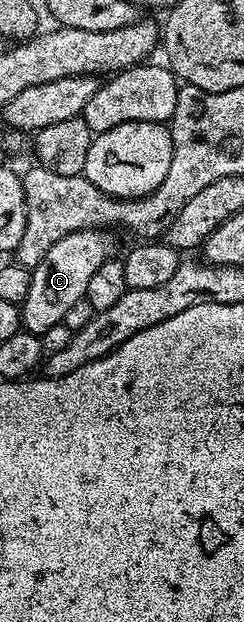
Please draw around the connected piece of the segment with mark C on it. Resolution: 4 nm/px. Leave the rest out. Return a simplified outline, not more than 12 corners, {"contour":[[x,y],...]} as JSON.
{"contour":[[103,230],[57,240],[31,270],[22,329],[41,336],[112,257]]}

